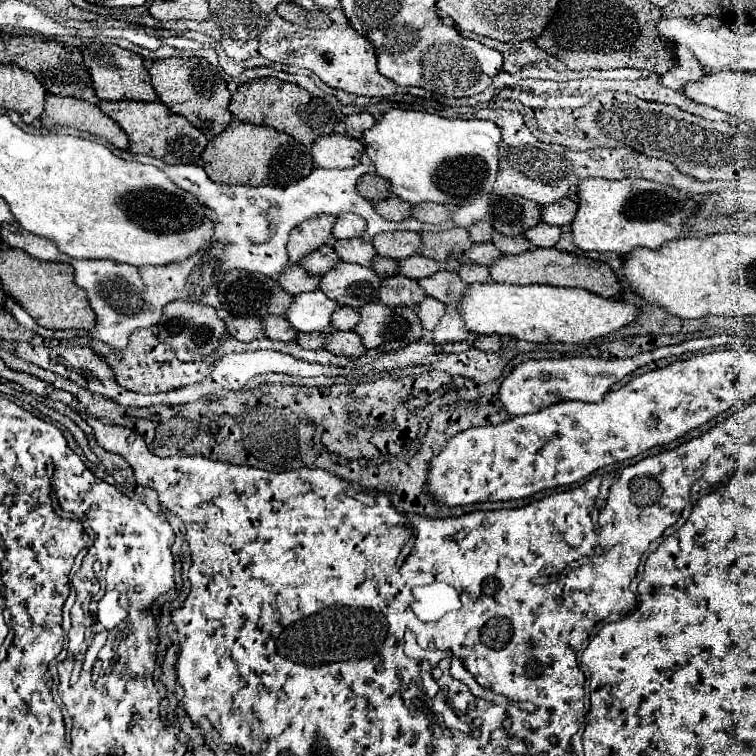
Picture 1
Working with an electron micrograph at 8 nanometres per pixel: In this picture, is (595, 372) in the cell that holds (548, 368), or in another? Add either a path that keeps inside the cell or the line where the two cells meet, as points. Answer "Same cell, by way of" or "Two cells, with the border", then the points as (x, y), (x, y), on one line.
Same cell, by way of (593, 370)

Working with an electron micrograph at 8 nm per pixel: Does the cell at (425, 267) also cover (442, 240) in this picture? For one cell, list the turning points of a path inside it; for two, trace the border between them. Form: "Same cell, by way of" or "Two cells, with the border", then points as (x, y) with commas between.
Two cells, with the border (420, 254), (424, 255), (425, 257), (434, 259), (435, 261), (438, 261), (442, 264)

